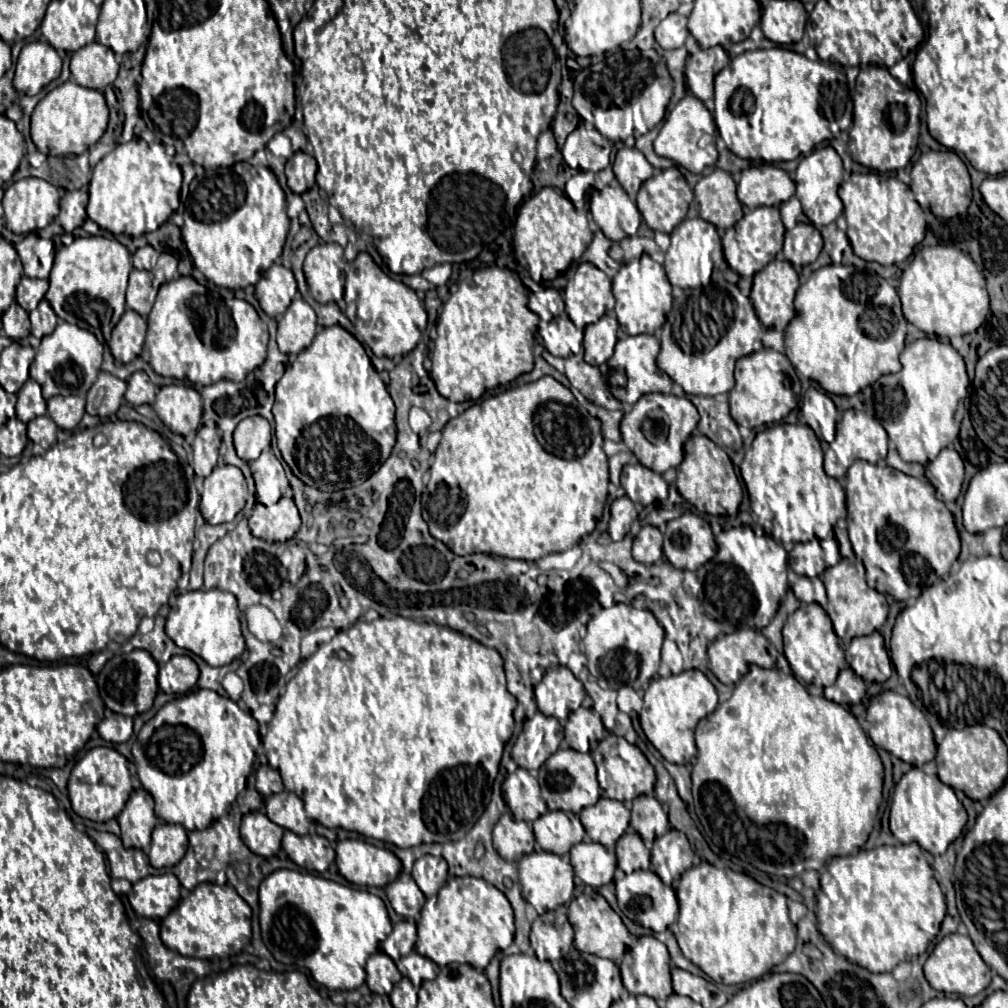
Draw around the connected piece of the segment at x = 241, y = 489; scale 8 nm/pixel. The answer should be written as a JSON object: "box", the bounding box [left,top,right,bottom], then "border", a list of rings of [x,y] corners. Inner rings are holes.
{"box":[200,466,246,524],"border":[[[216,466],[204,480],[200,512],[208,524],[232,522],[246,504],[246,480],[236,466]]]}

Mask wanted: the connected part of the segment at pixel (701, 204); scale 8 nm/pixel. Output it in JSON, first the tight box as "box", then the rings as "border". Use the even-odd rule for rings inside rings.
{"box":[694,170,742,230],"border":[[[724,170],[702,176],[694,188],[700,218],[720,230],[732,228],[742,218],[742,204],[736,198],[736,182]]]}

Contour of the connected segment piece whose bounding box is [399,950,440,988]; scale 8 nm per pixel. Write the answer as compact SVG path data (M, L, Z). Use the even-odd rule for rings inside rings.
M416 950L410 952L408 956L401 958L399 962L401 972L403 972L407 978L410 978L410 982L412 982L416 988L421 986L424 980L434 980L436 974L440 972L440 968L438 968L432 960L420 956Z

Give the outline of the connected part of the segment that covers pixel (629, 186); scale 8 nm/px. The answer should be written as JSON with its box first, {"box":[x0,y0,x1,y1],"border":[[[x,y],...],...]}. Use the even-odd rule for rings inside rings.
{"box":[614,145,654,200],"border":[[[624,145],[616,152],[614,174],[620,186],[628,192],[628,196],[636,200],[642,182],[646,182],[654,174],[654,168],[648,164],[640,150],[634,146]]]}

